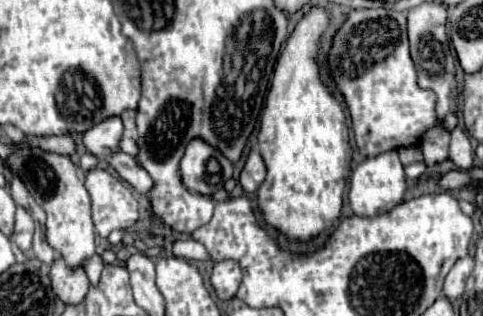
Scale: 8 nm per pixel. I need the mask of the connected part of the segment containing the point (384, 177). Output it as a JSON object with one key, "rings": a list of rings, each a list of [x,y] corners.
{"rings":[[[395,150],[379,154],[375,158],[367,158],[353,170],[351,180],[349,180],[351,210],[357,216],[377,216],[377,214],[389,212],[391,208],[395,208],[397,204],[403,202],[405,190],[407,190],[405,172],[403,172],[403,164]]]}

